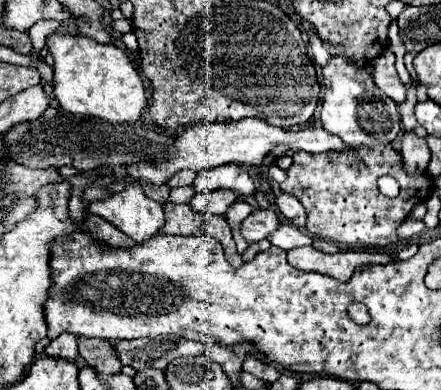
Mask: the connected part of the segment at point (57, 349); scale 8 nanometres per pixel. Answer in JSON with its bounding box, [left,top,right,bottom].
[44,333,78,361]

